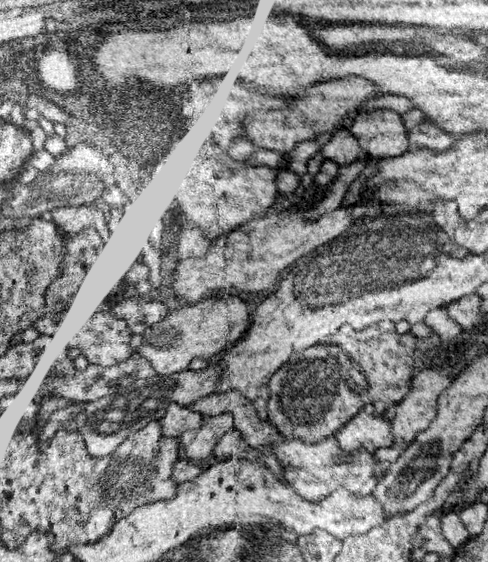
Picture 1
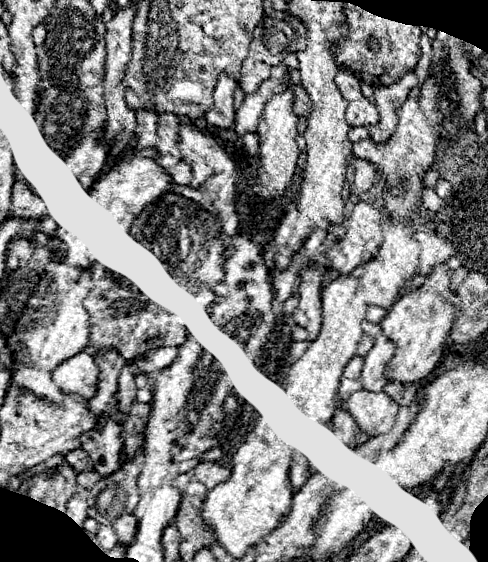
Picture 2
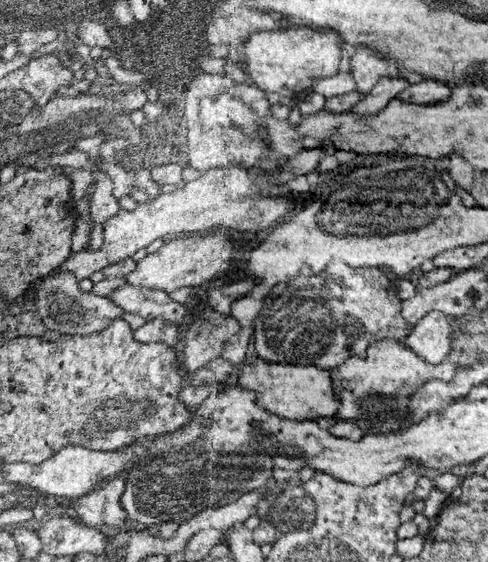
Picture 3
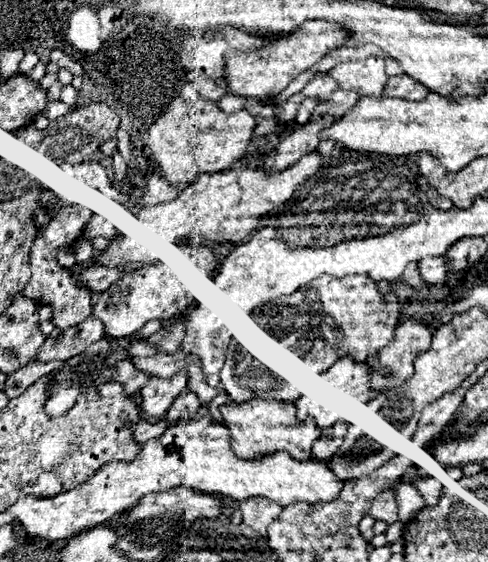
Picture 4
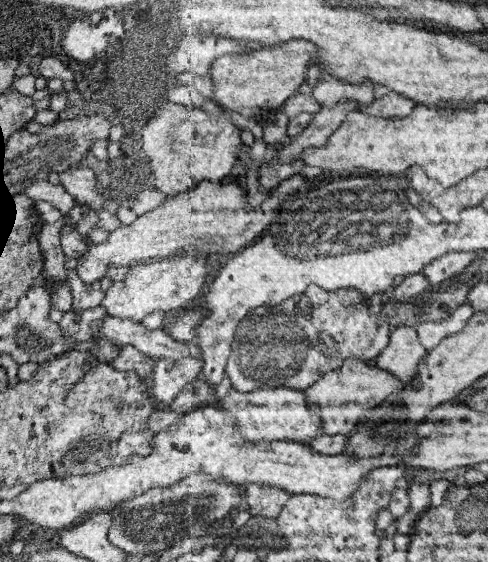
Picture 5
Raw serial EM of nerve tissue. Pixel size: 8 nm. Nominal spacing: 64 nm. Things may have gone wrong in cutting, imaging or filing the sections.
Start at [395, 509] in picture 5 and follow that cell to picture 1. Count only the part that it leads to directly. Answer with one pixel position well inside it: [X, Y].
[430, 538]

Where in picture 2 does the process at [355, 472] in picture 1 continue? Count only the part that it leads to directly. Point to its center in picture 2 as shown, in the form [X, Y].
[115, 200]

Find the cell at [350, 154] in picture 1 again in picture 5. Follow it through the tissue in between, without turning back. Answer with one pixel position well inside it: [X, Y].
[300, 103]

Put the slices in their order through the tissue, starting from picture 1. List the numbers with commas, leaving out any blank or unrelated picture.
1, 4, 5, 3, 2

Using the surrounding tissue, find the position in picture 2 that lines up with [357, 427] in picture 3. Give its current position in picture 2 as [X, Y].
[23, 274]

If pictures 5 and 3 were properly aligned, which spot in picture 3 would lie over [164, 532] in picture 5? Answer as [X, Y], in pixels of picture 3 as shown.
[183, 505]

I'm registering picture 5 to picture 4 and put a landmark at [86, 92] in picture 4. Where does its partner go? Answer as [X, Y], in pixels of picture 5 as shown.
[80, 100]

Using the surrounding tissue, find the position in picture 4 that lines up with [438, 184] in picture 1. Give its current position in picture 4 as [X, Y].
[419, 133]

